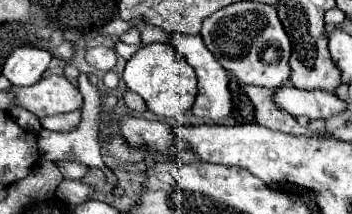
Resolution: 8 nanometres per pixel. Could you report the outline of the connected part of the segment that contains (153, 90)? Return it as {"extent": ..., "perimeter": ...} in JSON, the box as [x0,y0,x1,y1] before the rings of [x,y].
{"extent":[123,43,197,117],"perimeter":[[[151,43],[139,49],[127,61],[123,79],[129,89],[145,99],[147,109],[159,117],[179,117],[191,111],[197,97],[195,69],[183,57],[179,57],[177,51],[169,47],[169,43]]]}

